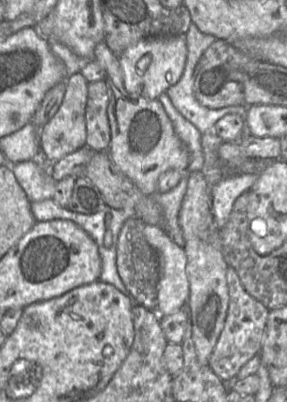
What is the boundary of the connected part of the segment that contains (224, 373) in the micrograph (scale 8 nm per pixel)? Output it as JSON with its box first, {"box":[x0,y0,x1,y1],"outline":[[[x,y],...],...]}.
{"box":[208,266,270,382],"outline":[[[231,266],[227,268],[226,279],[229,294],[227,316],[208,366],[223,382],[232,382],[241,367],[259,355],[270,309],[245,290],[238,273]]]}

